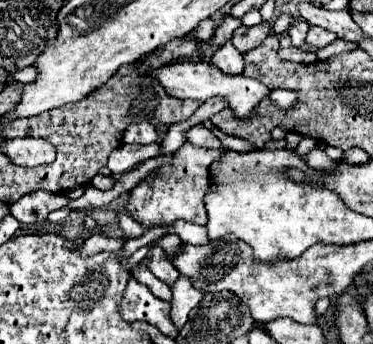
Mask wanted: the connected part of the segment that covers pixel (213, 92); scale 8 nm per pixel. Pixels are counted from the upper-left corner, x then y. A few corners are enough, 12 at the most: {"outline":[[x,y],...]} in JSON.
{"outline":[[173,62],[153,76],[175,98],[223,98],[247,118],[271,90],[207,62]]}

